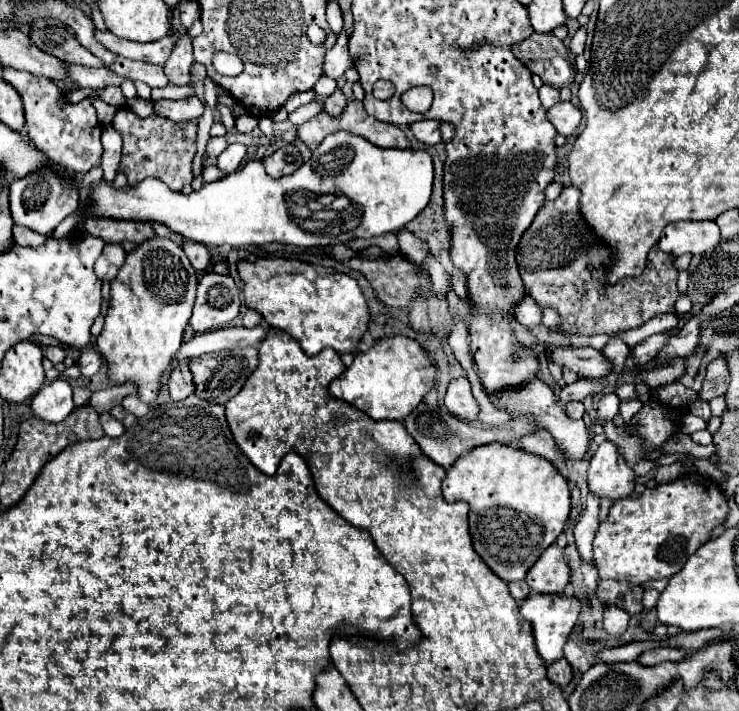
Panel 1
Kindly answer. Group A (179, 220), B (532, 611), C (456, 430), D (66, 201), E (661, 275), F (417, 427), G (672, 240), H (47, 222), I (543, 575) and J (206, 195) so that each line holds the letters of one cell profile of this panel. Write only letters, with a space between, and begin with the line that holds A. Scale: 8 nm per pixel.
A J
B
C F
D H
E
G
I

